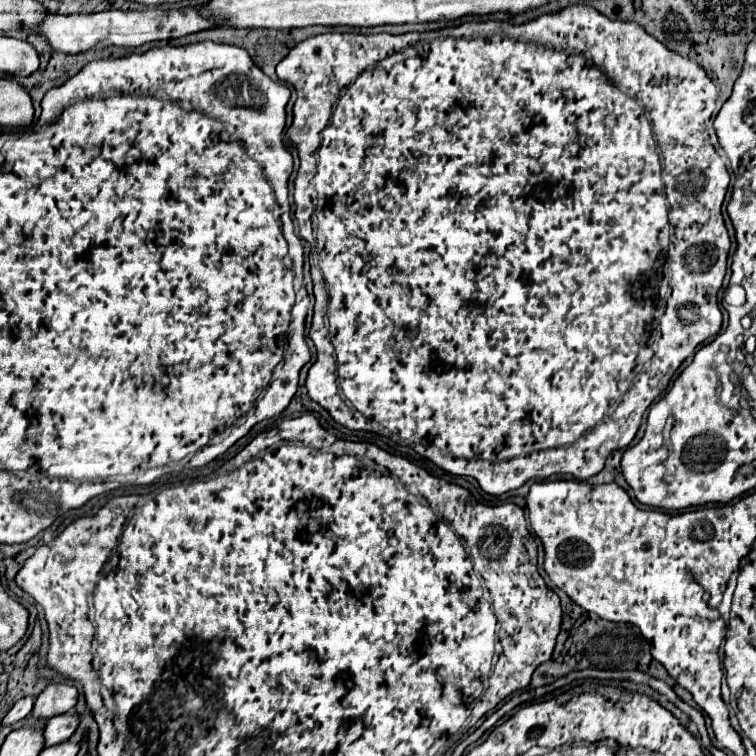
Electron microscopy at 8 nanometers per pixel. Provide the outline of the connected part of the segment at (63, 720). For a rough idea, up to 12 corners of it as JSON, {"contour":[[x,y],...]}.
{"contour":[[75,713],[49,719],[43,729],[43,745],[67,741],[79,725]]}

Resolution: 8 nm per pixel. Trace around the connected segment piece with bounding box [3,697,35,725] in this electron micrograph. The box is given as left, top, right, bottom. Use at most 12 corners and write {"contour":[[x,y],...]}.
{"contour":[[33,697],[19,699],[3,717],[3,725],[13,725],[33,709]]}

